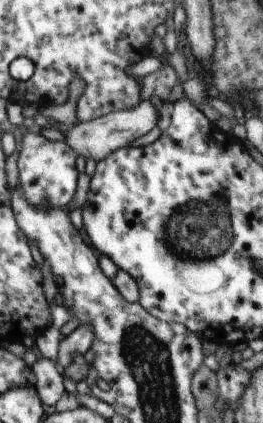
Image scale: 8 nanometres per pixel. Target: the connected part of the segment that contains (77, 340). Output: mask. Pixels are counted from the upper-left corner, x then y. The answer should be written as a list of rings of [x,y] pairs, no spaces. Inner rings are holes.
[[[83,323],[66,338],[61,339],[57,357],[58,369],[62,366],[66,370],[79,353],[84,354],[93,347],[96,338],[95,325]]]

